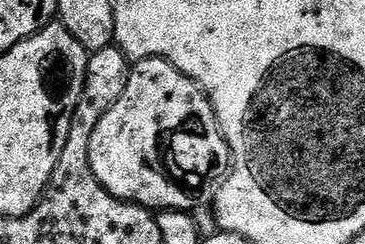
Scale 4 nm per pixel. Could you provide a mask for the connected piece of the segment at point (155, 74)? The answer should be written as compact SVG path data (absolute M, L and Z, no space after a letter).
M150 57L132 64L129 83L125 87L121 99L117 99L117 103L113 103L113 107L109 107L105 119L101 119L101 123L97 123L97 131L93 131L93 139L89 139L89 163L93 167L93 175L97 175L97 179L101 183L101 187L105 187L105 191L109 191L109 195L113 195L117 199L131 201L134 205L141 205L152 211L168 209L193 211L202 205L211 205L216 195L219 194L219 188L222 187L223 181L231 172L231 149L227 145L227 140L223 138L223 132L211 106L211 101L204 95L197 82L186 77L181 71L177 71L177 67L173 67L173 63L160 57Z

